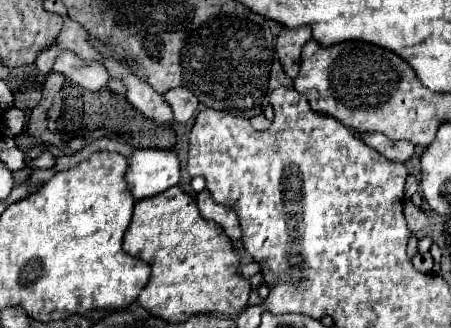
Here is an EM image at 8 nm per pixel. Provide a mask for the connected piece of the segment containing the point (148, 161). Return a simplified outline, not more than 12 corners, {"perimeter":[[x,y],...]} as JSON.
{"perimeter":[[134,150],[126,184],[134,200],[180,180],[172,150]]}

